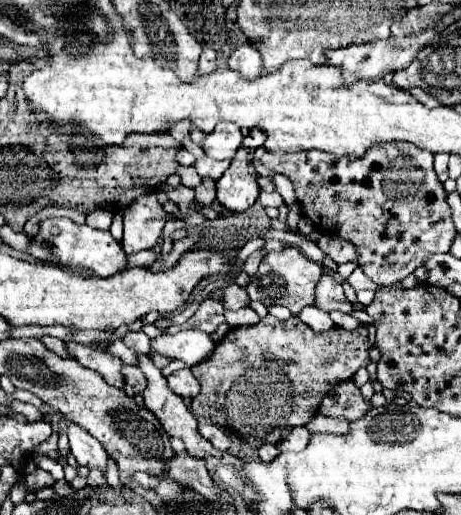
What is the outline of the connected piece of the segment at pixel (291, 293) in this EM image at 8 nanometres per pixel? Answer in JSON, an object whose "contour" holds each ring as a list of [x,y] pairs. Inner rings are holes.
{"contour":[[[290,246],[280,252],[270,252],[260,262],[256,276],[250,278],[250,300],[260,300],[266,306],[282,304],[290,308],[290,312],[296,316],[304,306],[314,306],[314,298],[316,298],[314,290],[316,290],[316,284],[320,282],[320,274],[322,274],[320,264],[308,260],[300,252],[300,248]]]}

